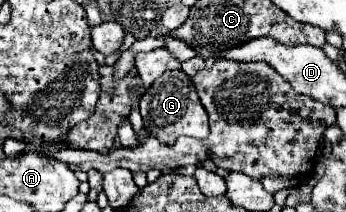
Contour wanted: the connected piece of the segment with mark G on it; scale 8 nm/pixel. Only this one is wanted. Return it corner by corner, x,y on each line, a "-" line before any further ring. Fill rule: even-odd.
171,70
165,72
161,78
157,78
143,94
139,108
147,130
163,144
173,144
179,136
191,136
191,138
209,136
207,112
195,92
195,86
191,84
191,78
183,70

